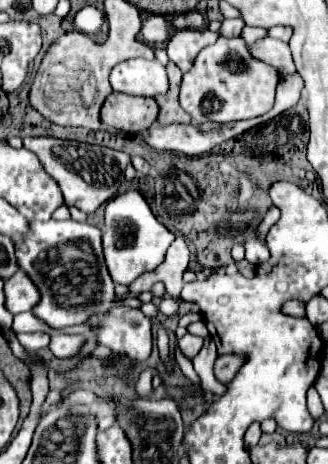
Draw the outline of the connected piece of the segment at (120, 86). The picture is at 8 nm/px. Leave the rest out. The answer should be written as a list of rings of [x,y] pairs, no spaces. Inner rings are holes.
[[[125,60],[111,70],[109,82],[115,92],[133,96],[157,96],[167,92],[167,72],[165,66],[157,60]]]

